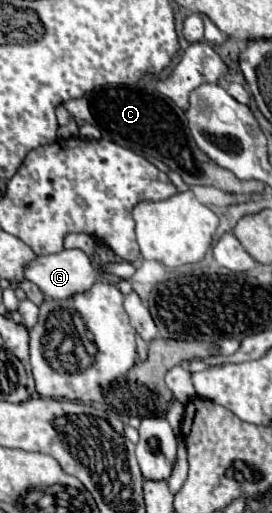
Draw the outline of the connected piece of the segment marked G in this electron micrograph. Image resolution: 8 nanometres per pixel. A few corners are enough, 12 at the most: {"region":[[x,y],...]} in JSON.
{"region":[[81,250],[37,256],[23,270],[45,298],[69,300],[101,272]]}

